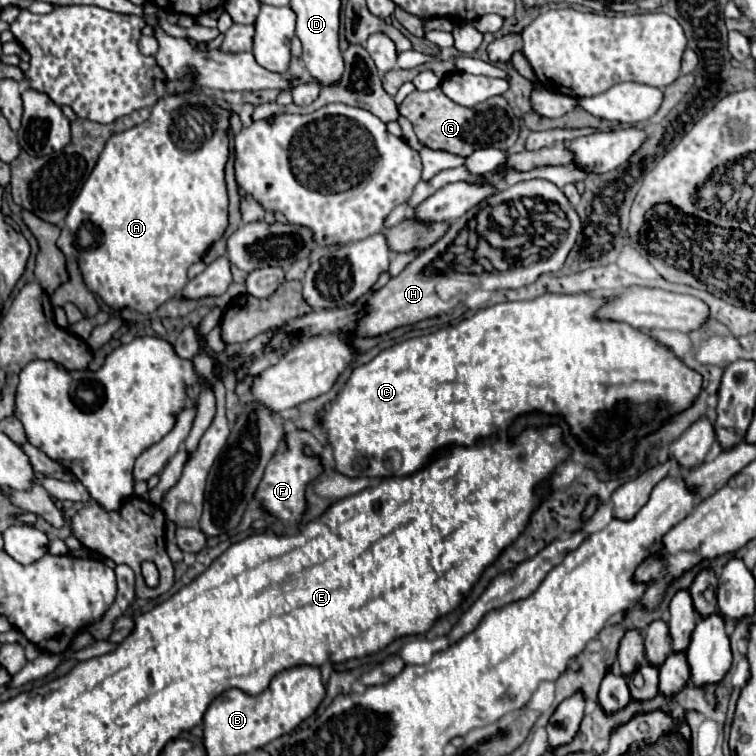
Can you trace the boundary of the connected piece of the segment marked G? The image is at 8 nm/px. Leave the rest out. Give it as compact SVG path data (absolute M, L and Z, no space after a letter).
M440 88L428 90L428 92L414 90L400 104L400 114L412 122L418 140L426 148L446 150L462 158L468 158L474 150L480 150L484 146L508 150L514 146L520 132L520 120L514 116L512 108L502 96L488 98L486 102L474 108L464 108L464 106L454 104L448 96L444 96Z

